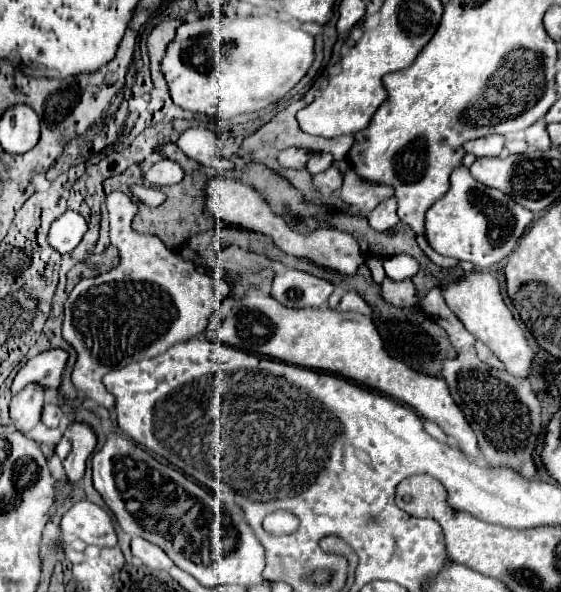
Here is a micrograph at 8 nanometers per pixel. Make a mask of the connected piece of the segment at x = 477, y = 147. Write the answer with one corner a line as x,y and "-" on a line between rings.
487,135
487,137
479,137
465,143
465,149
475,157
497,157
503,145
505,145
505,139
501,135

